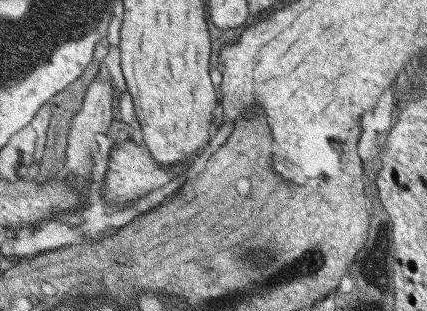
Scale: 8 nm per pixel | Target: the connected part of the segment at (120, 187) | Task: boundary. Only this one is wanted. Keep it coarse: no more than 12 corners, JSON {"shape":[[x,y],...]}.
{"shape":[[124,142],[109,156],[110,206],[156,190],[187,169],[162,166],[146,146]]}

